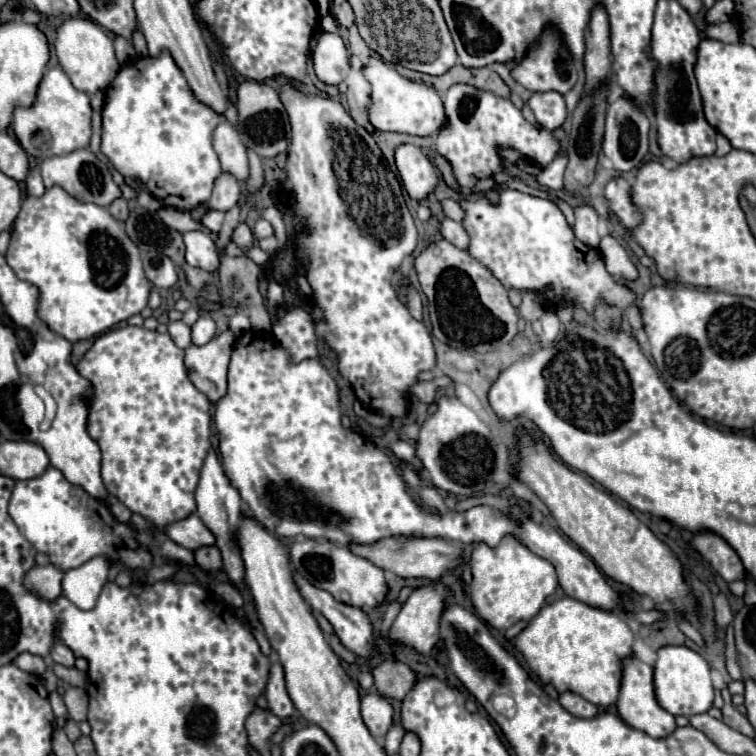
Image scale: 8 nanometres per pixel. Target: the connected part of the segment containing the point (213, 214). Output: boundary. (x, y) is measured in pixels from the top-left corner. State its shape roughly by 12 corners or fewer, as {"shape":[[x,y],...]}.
{"shape":[[207,211],[203,225],[219,231],[223,223],[221,211]]}

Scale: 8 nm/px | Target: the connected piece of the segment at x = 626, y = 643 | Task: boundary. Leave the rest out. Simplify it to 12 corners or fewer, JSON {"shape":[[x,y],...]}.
{"shape":[[563,597],[515,647],[543,683],[609,707],[633,631]]}

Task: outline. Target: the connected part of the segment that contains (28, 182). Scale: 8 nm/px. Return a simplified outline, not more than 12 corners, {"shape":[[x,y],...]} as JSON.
{"shape":[[37,167],[29,169],[25,187],[35,197],[45,193]]}

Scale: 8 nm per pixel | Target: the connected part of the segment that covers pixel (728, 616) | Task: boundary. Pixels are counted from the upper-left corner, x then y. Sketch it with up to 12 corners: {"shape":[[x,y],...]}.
{"shape":[[715,595],[715,621],[723,633],[731,623],[727,597]]}

